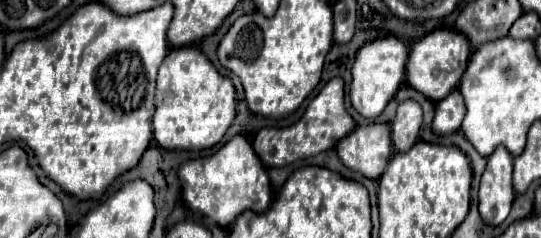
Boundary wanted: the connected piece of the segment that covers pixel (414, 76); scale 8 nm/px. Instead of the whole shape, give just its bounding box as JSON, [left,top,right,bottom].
[406,28,470,102]

